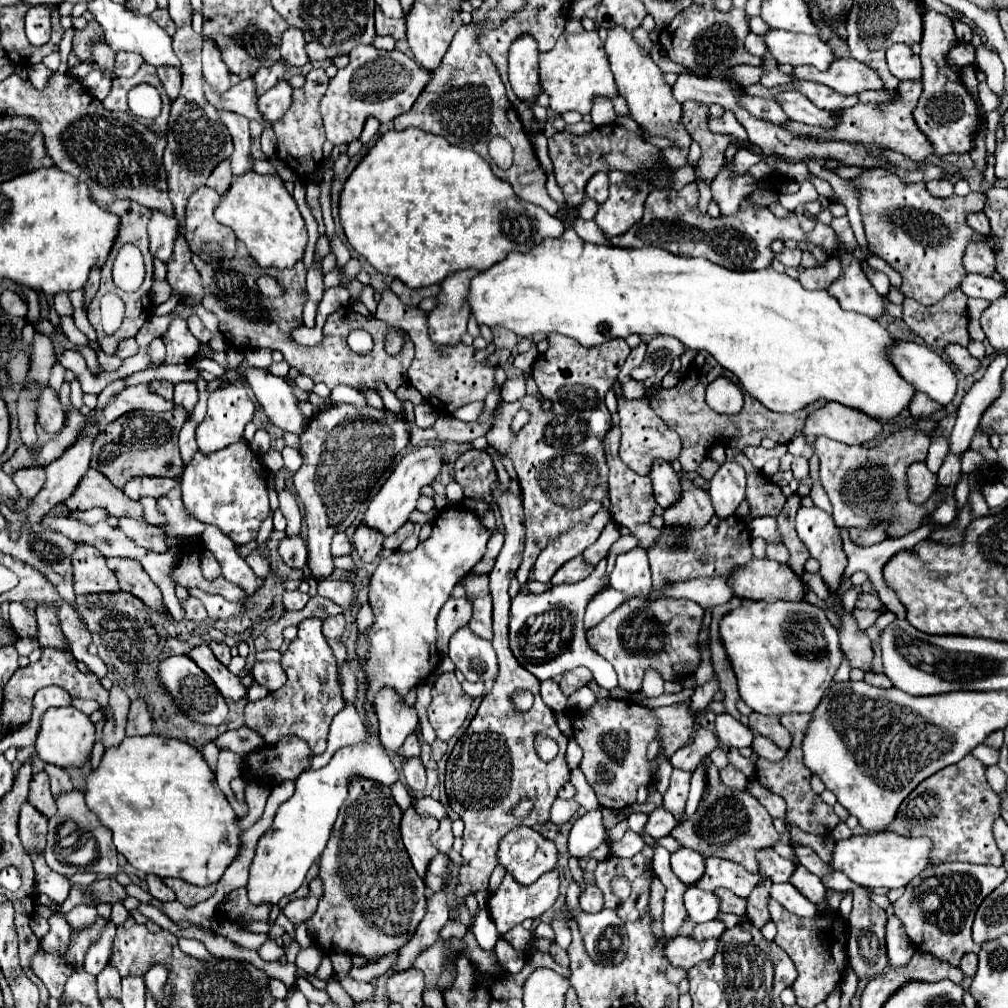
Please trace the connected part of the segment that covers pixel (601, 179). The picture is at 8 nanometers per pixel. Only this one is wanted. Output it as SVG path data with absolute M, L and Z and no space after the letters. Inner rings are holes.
M597 173L589 179L587 187L585 187L585 195L589 199L595 199L597 203L603 203L609 197L609 179L607 173Z

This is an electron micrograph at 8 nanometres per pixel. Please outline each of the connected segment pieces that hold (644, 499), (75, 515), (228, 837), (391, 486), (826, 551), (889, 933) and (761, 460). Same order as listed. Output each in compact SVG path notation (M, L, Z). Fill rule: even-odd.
M611 427L611 431L605 435L605 455L607 455L607 465L609 465L609 493L611 493L611 513L613 519L619 525L625 525L627 529L631 529L631 535L637 539L637 547L641 549L651 549L659 535L661 529L651 527L651 517L655 511L655 499L653 499L653 487L651 487L651 479L649 477L641 477L635 471L631 471L619 457L619 439L621 439L621 429L619 427Z
M100 507L84 512L71 512L71 519L79 520L88 525L94 525L100 521L108 521L111 527L118 527L118 519L107 514L106 510Z
M157 735L125 737L121 747L113 747L113 749L105 751L99 769L91 771L91 775L87 777L85 801L87 801L89 809L93 809L95 815L99 817L101 825L111 829L113 843L115 843L117 851L129 861L129 865L133 865L135 869L139 869L143 873L153 873L157 877L179 877L179 879L185 879L185 883L191 883L191 885L197 885L197 887L207 887L207 885L213 885L213 883L221 881L225 869L233 863L233 859L239 855L239 849L241 849L241 833L243 833L243 829L239 827L239 815L235 815L235 811L231 809L231 805L225 799L225 795L221 793L221 789L215 785L213 771L205 763L203 755L195 747L191 747L189 743L181 743L179 739L165 739L165 737L157 737Z
M423 447L423 449L413 449L409 451L399 463L397 467L393 469L391 477L387 479L387 483L379 489L379 493L371 499L365 515L363 515L363 525L369 527L369 529L375 529L379 533L383 533L385 537L393 535L397 531L397 527L401 527L411 511L415 509L415 503L417 499L421 497L421 487L423 485L429 485L441 471L441 465L443 465L443 455L439 449L435 447Z
M799 507L797 533L799 539L807 545L811 557L819 561L819 575L827 583L831 595L835 595L841 587L847 557L841 549L839 529L833 523L833 517L819 507Z
M895 915L887 917L885 937L887 937L889 963L893 967L903 967L905 963L909 963L915 947L913 947L913 943L909 943L909 937L907 937L907 933L903 929L903 923Z
M779 445L779 447L775 447L775 449L747 447L747 449L743 449L743 453L747 455L747 459L749 459L757 469L761 469L769 459L781 459L781 457L787 453L787 447L785 447L785 445Z

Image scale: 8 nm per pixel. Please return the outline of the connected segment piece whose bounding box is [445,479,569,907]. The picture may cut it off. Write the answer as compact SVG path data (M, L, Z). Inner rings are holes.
M511 479L509 489L501 489L497 481L493 487L493 499L499 507L501 521L505 527L505 545L495 561L491 577L491 595L493 595L493 647L499 659L499 673L495 677L493 689L483 697L477 715L473 717L471 725L463 733L463 737L453 747L449 761L447 761L447 775L445 775L445 789L449 797L451 809L463 819L463 869L457 875L455 887L455 907L465 905L469 895L487 889L489 877L497 865L497 845L499 839L519 825L535 827L539 823L549 821L549 807L557 799L557 791L569 781L569 767L565 763L565 749L567 737L559 731L555 713L543 703L539 695L539 679L533 677L521 663L515 659L509 647L509 581L521 565L523 545L525 545L525 517L523 517L523 503L521 503L521 487L517 479ZM515 691L531 691L535 695L535 703L529 711L517 711L511 703ZM537 733L545 733L553 737L559 745L559 753L553 761L545 763L533 749L533 737ZM523 797L533 801L533 811L527 817L515 817L513 807Z

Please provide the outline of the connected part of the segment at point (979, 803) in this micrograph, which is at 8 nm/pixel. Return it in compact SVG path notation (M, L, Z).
M969 753L959 763L937 771L937 775L931 775L925 783L917 785L901 805L889 831L903 837L931 837L935 845L933 863L965 861L999 867L1003 863L1003 853L995 845L991 831L999 813L999 795L987 783L985 765Z

